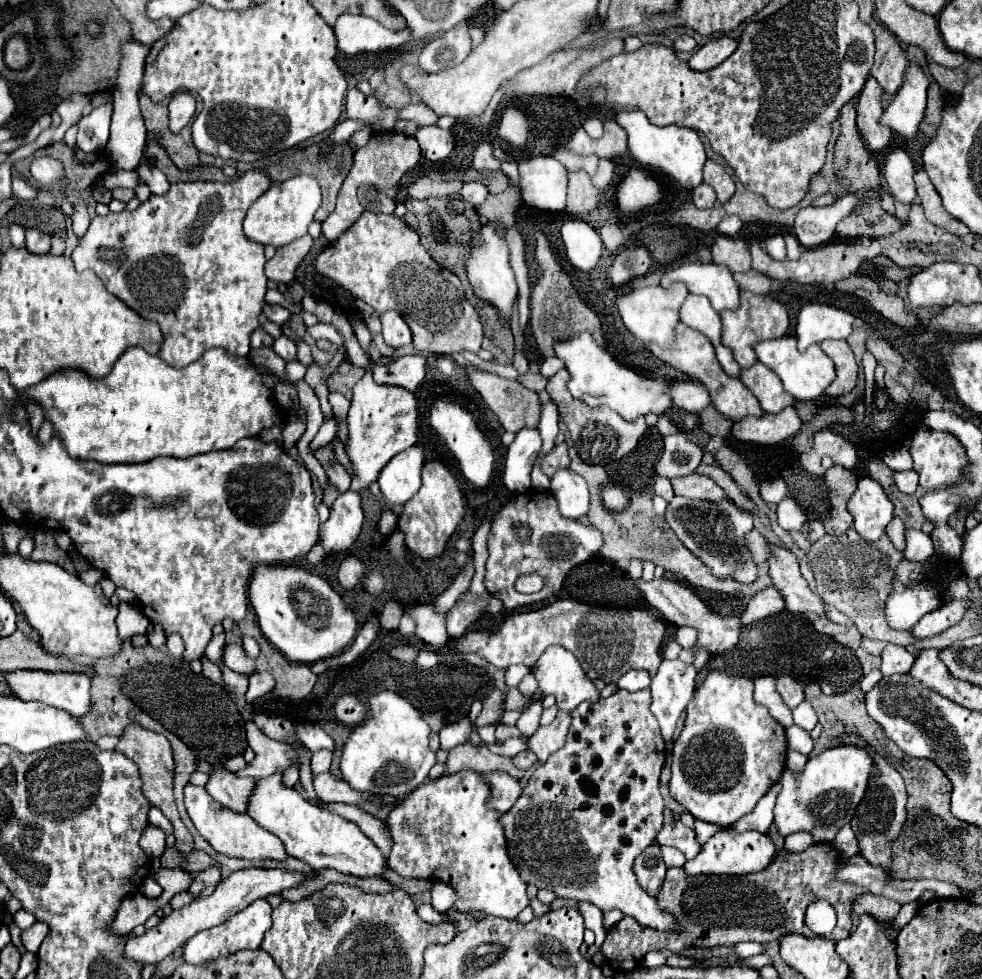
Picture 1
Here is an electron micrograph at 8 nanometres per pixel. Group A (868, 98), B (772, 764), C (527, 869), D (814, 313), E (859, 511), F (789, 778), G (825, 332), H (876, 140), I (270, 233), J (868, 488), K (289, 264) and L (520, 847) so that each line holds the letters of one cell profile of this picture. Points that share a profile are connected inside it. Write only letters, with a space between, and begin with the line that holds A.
A H
B
C L
D G
E J
F
I
K

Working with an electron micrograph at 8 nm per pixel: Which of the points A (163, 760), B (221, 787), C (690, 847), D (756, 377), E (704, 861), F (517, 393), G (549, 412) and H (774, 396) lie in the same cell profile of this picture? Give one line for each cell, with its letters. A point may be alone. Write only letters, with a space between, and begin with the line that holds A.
A
B
C
D H
E
F
G

